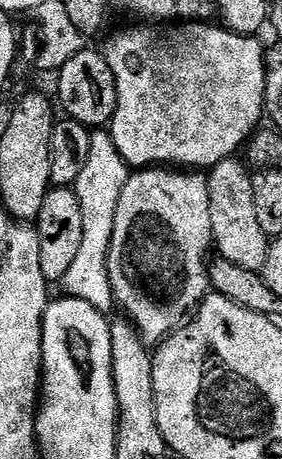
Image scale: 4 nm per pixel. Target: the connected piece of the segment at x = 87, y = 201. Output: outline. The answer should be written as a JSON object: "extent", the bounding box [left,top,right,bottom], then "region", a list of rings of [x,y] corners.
{"extent":[61,131,128,314],"region":[[[92,131],[89,162],[85,162],[81,178],[77,178],[77,182],[73,185],[81,202],[81,218],[85,221],[85,234],[81,238],[81,250],[61,281],[61,288],[67,291],[64,293],[70,299],[89,302],[89,306],[104,314],[110,313],[110,308],[116,305],[107,274],[107,259],[113,238],[113,222],[117,218],[117,202],[121,198],[121,190],[125,190],[128,175],[127,164],[121,158],[110,131]]]}

